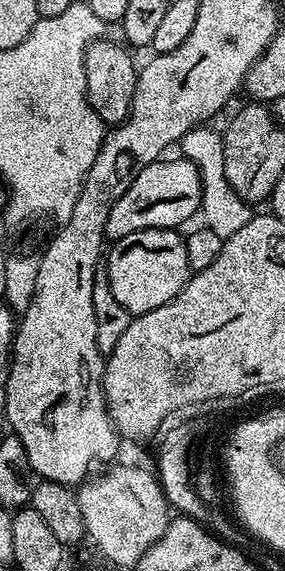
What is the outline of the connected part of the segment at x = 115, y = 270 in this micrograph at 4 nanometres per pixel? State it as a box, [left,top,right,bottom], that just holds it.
[106,228,190,316]

